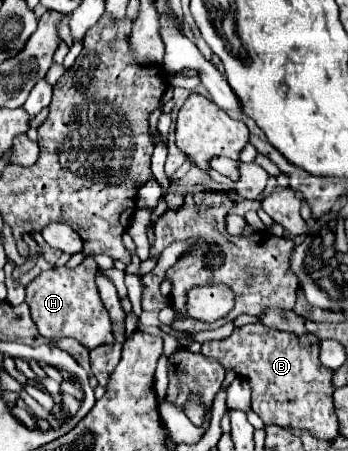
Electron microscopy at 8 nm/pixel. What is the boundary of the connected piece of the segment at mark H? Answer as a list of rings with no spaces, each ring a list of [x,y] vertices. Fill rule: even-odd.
[[[83,261],[75,269],[67,267],[53,267],[39,273],[31,283],[27,283],[27,305],[31,307],[33,321],[43,337],[57,341],[65,337],[73,337],[83,343],[87,349],[95,349],[99,345],[107,345],[113,341],[111,317],[99,297],[97,285],[97,265]]]

